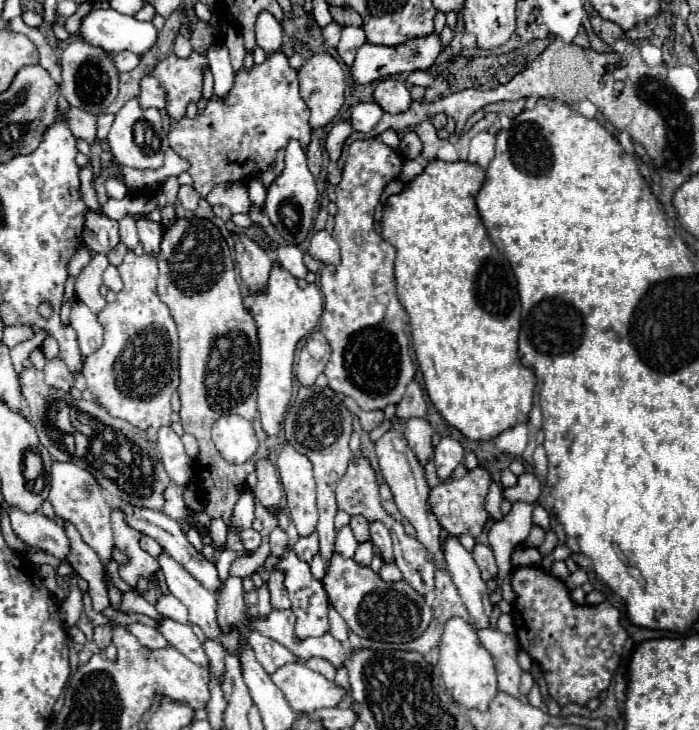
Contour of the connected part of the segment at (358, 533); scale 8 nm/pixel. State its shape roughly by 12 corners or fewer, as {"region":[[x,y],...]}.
{"region":[[354,515],[350,519],[354,537],[368,541],[368,521]]}

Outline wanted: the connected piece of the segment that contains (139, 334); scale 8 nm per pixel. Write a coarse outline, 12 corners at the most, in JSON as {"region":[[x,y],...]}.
{"region":[[158,259],[124,281],[84,359],[88,389],[134,427],[170,425],[178,333]]}

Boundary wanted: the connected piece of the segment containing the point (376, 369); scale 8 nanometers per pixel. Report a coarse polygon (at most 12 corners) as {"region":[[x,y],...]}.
{"region":[[354,141],[336,185],[340,265],[320,271],[328,387],[364,411],[414,379],[396,249],[374,207],[402,157]]}

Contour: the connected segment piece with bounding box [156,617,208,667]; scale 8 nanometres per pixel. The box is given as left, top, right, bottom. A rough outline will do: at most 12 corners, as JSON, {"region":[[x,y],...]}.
{"region":[[160,617],[158,631],[190,661],[208,665],[190,625]]}

